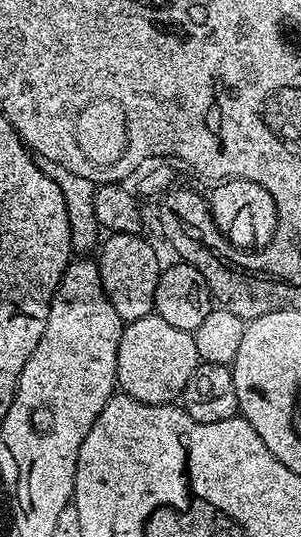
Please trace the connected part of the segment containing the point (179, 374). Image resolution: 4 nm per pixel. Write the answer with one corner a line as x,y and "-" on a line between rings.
151,313
122,328
116,357
117,386
121,394
130,395
136,401
152,405
173,404
181,400
184,385
188,385
188,377
192,377
199,362
193,334
184,329
175,329
164,321
164,317

